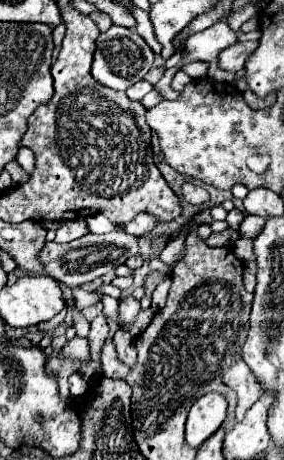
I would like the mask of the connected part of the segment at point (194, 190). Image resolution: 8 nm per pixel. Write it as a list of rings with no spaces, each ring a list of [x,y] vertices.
[[[191,181],[181,185],[181,195],[191,205],[201,205],[201,203],[209,201],[209,193],[203,187],[199,187],[197,183],[191,183]]]

